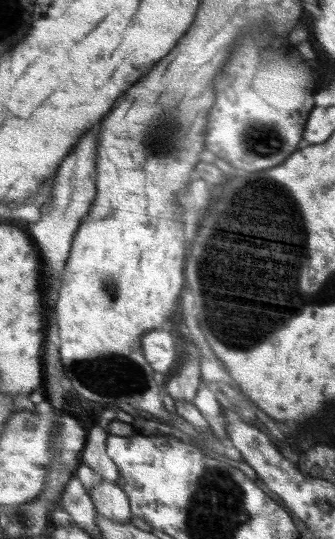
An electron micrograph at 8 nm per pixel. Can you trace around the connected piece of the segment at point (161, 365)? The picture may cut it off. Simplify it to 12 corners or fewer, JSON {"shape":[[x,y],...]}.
{"shape":[[172,333],[143,335],[144,357],[158,377],[178,363]]}

